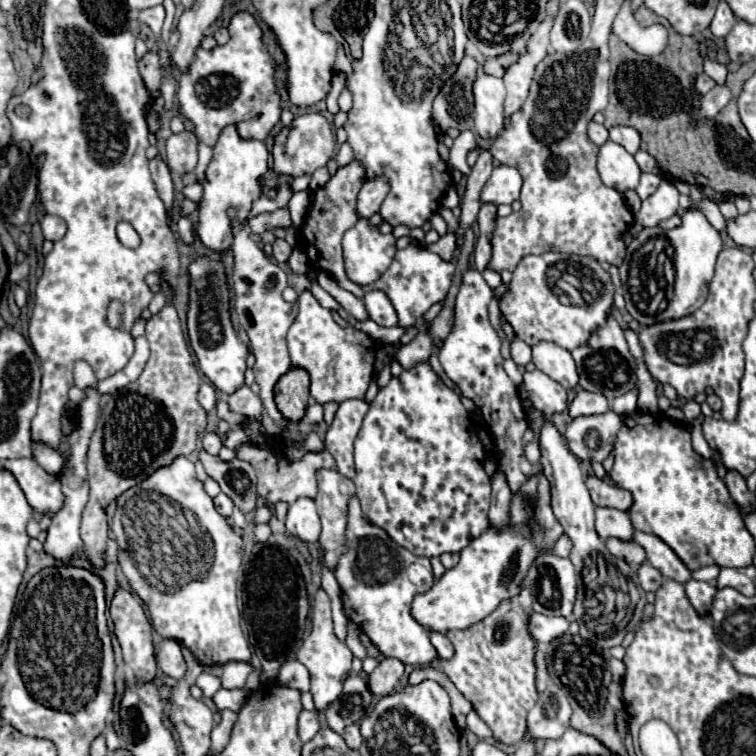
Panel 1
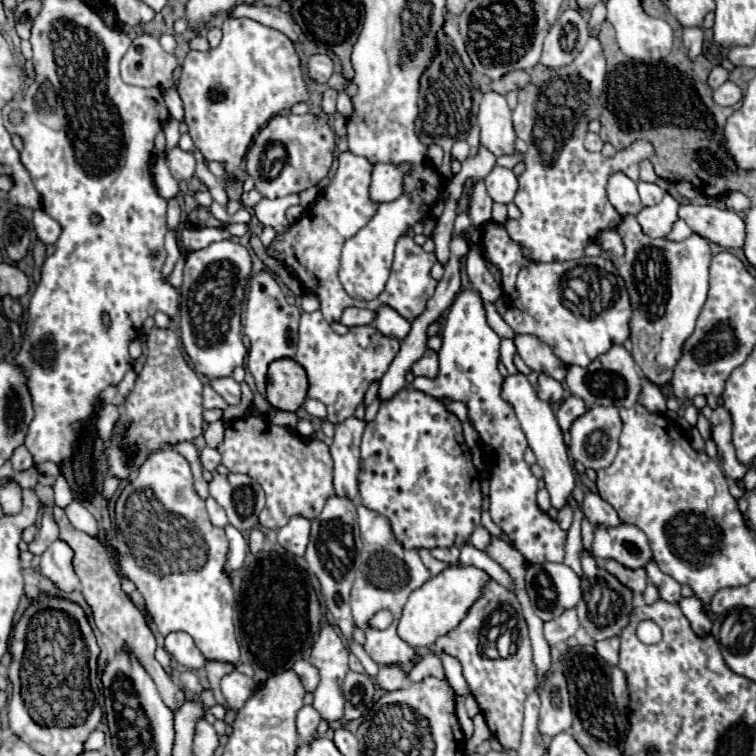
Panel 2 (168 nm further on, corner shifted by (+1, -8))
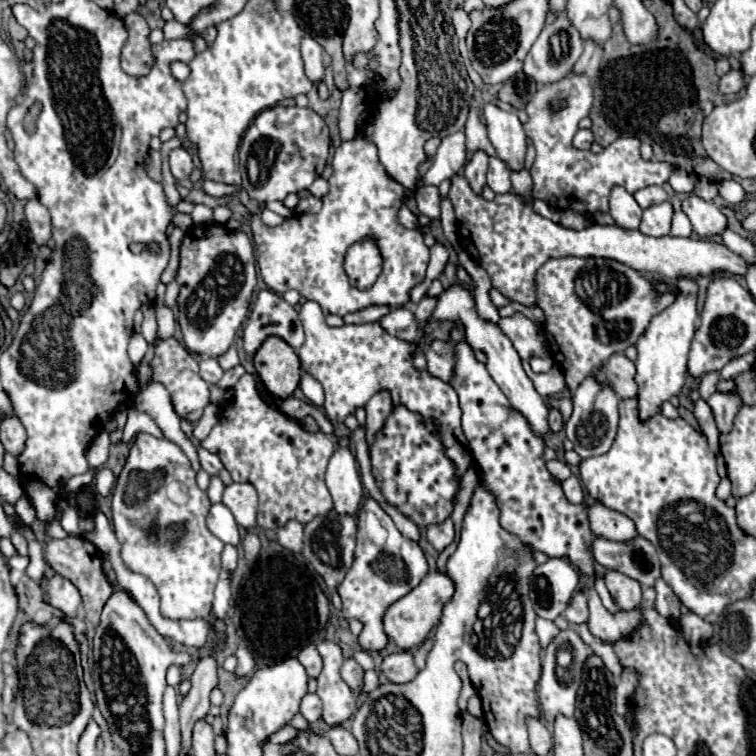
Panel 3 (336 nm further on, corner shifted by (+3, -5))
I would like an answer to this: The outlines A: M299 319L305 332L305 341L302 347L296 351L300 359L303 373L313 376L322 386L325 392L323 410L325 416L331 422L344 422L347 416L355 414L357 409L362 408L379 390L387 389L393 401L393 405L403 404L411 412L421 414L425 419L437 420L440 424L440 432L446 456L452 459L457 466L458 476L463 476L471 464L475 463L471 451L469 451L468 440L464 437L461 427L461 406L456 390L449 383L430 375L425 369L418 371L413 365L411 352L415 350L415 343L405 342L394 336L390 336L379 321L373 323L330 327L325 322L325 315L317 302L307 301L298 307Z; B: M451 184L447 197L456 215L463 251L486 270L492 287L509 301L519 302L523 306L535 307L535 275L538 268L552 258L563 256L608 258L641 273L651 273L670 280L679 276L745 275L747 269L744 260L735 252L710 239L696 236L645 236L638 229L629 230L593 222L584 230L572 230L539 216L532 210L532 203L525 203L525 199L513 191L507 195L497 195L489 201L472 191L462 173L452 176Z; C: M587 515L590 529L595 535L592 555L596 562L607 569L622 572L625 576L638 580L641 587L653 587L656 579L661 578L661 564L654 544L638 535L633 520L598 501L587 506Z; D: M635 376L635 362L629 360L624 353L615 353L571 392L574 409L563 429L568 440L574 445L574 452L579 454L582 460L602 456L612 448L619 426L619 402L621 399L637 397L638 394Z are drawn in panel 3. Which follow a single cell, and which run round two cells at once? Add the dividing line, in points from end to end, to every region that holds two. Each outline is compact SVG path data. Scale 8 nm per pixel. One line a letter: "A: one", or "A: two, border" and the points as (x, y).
A: one
B: one
C: two, border (637, 535), (622, 542), (608, 539), (601, 535), (595, 536)
D: two, border (594, 373), (594, 378), (601, 384), (609, 387), (620, 399)

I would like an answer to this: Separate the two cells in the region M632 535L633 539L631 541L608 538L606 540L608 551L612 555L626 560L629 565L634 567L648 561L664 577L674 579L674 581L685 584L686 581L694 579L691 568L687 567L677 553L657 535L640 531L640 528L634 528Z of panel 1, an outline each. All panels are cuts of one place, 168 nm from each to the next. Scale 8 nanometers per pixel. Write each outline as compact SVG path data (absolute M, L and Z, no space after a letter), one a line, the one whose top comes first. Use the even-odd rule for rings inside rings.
M634 528L632 535L632 541L641 545L646 552L646 560L657 568L664 577L684 584L686 581L694 579L691 568L687 567L677 553L657 535L640 531L640 528Z
M611 537L606 540L606 546L612 555L626 560L631 566L637 567L647 561L646 552L635 541L623 541L622 539Z

